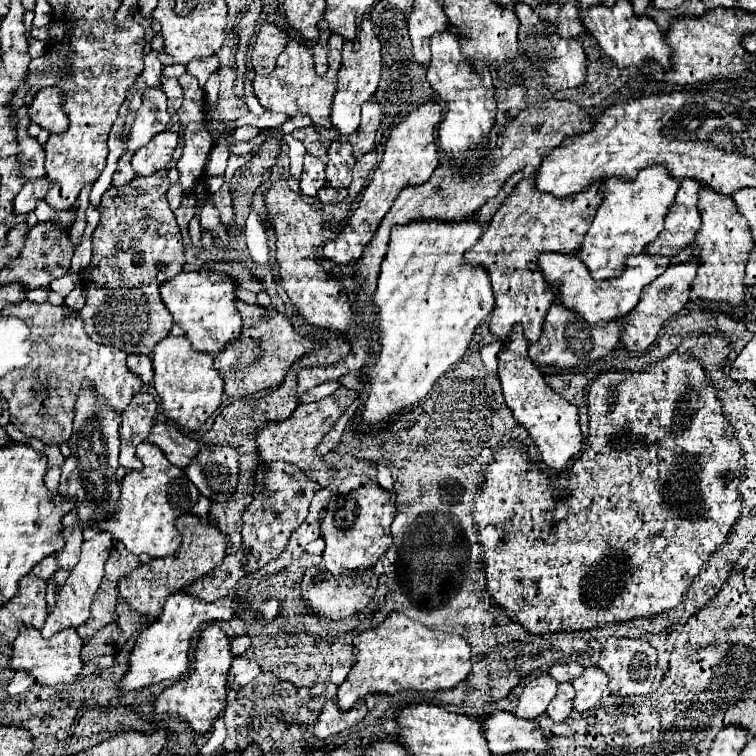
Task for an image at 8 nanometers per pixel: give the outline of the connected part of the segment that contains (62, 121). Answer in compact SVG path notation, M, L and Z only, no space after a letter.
M57 87L41 89L33 103L29 105L29 117L39 127L47 129L49 133L63 133L69 127L69 119L63 113L63 95L59 95Z

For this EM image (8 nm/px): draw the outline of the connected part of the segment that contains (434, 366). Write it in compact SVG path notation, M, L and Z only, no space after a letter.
M475 217L449 223L437 219L421 219L391 229L389 249L381 265L379 285L373 297L377 305L377 317L381 321L379 325L383 349L377 365L369 371L367 377L365 387L369 391L369 399L361 412L363 421L379 423L389 418L397 409L423 402L441 375L445 371L451 371L463 359L463 355L471 351L473 343L479 343L481 339L492 341L487 323L495 307L495 297L489 273L485 267L471 265L463 259L465 251L479 241L481 231L483 227L479 221L475 221Z

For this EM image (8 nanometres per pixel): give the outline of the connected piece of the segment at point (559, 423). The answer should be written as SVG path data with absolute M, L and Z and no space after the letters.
M511 333L499 353L499 379L503 387L503 397L507 407L511 409L513 417L529 431L535 445L541 451L543 461L551 469L563 469L571 459L581 453L583 435L579 429L579 415L577 407L555 393L539 373L539 369L531 363L527 355L527 339L523 333Z

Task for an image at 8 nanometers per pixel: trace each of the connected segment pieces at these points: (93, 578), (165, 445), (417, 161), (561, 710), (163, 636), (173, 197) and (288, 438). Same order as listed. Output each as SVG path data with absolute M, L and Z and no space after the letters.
M97 533L93 539L83 541L79 563L77 563L75 569L71 569L69 579L65 581L65 585L61 587L61 591L57 595L57 605L47 615L47 621L45 621L43 629L41 629L41 635L45 639L49 639L51 635L55 635L55 633L59 633L61 629L67 629L67 627L77 629L79 625L83 625L89 619L89 607L91 607L93 595L95 595L95 591L97 591L97 587L99 587L99 583L103 579L103 565L107 561L111 545L113 545L113 541L111 541L111 535L107 535L107 533Z
M155 423L151 429L151 443L161 447L165 457L181 469L185 469L201 451L201 443L179 433L173 423Z
M425 103L423 107L411 111L399 125L393 127L393 131L385 143L383 159L381 159L379 167L375 169L369 185L365 187L359 207L355 209L355 213L351 215L351 219L347 221L347 225L339 233L339 237L329 241L323 247L323 253L327 259L331 259L335 263L355 263L363 255L363 249L371 243L379 223L391 209L391 205L397 199L397 195L401 193L401 189L407 185L421 185L423 181L427 181L431 177L431 173L439 165L437 145L435 145L435 125L439 125L439 123L441 123L439 103Z
M561 683L557 695L553 697L553 701L547 707L547 715L553 721L565 721L569 717L569 713L573 711L573 699L575 699L575 689L571 683Z
M187 593L169 595L163 605L161 617L153 625L149 625L135 641L135 647L129 655L129 671L125 673L119 685L121 691L139 691L153 683L175 681L177 677L181 677L189 665L189 639L195 633L195 629L201 623L209 621L229 621L239 611L243 611L243 605L239 605L233 597L223 597L215 603L203 603Z
M173 183L169 187L169 207L173 211L177 211L177 207L181 205L181 199L183 199L183 191L181 191L181 185L179 183Z
M339 387L333 395L321 399L321 401L315 401L315 403L309 403L309 405L299 405L287 421L275 423L275 425L267 425L267 427L259 429L257 447L259 447L261 459L265 463L271 463L271 461L293 463L299 469L303 469L309 475L309 479L315 481L319 487L331 485L335 475L337 475L337 469L327 465L323 461L323 457L319 457L315 453L315 447L321 443L323 435L337 423L337 419L349 409L349 405L353 403L355 397L357 397L355 391L351 391L347 387Z

